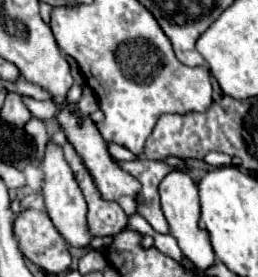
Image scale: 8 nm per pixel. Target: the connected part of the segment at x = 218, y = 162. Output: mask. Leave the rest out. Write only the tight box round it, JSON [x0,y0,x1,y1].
[204,152,231,167]

